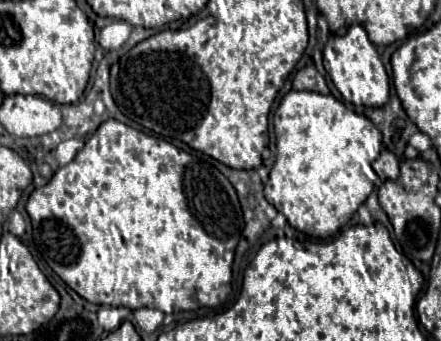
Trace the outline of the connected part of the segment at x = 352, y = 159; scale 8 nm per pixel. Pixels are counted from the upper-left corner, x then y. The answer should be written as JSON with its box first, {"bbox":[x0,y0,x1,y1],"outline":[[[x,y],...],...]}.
{"bbox":[264,89,381,239],"outline":[[[295,89],[289,91],[277,107],[273,127],[277,137],[277,157],[269,173],[269,183],[264,185],[265,199],[285,215],[291,227],[311,237],[329,239],[351,219],[373,191],[373,180],[379,179],[371,163],[381,151],[381,131],[365,115],[357,115],[353,109],[347,109],[333,95]]]}

